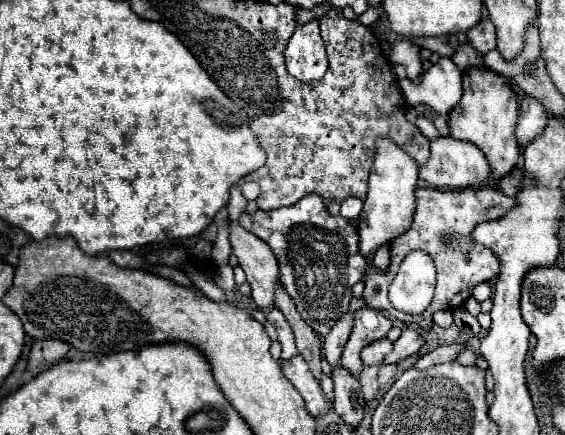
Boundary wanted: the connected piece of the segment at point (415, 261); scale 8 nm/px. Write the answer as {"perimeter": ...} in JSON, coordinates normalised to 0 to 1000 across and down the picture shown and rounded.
{"perimeter":[[[735,575],[717,589],[688,662],[692,699],[720,722],[749,722],[768,683],[772,618],[752,579]]]}

